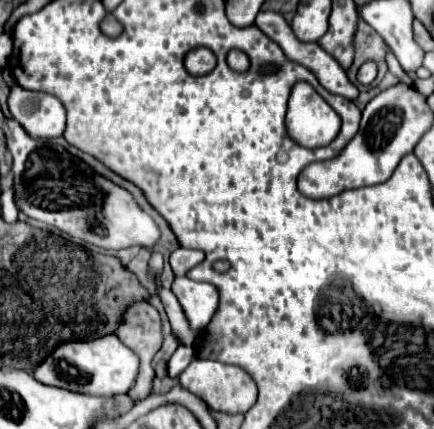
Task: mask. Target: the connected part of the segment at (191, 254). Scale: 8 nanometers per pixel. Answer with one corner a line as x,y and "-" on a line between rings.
179,247
171,253
171,269
173,273
179,277
179,275
187,275
189,269
193,269
195,265
199,265
203,261
203,251
199,249
185,249
185,247

